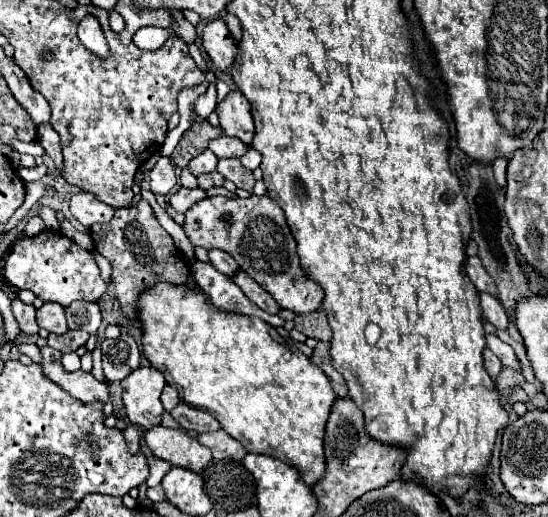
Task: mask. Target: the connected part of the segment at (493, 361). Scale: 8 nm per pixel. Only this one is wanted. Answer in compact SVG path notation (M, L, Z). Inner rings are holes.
M484 349L482 357L484 357L484 369L488 371L488 375L490 375L492 379L496 379L496 375L498 375L498 373L500 373L500 369L502 369L500 359L498 359L490 349Z

